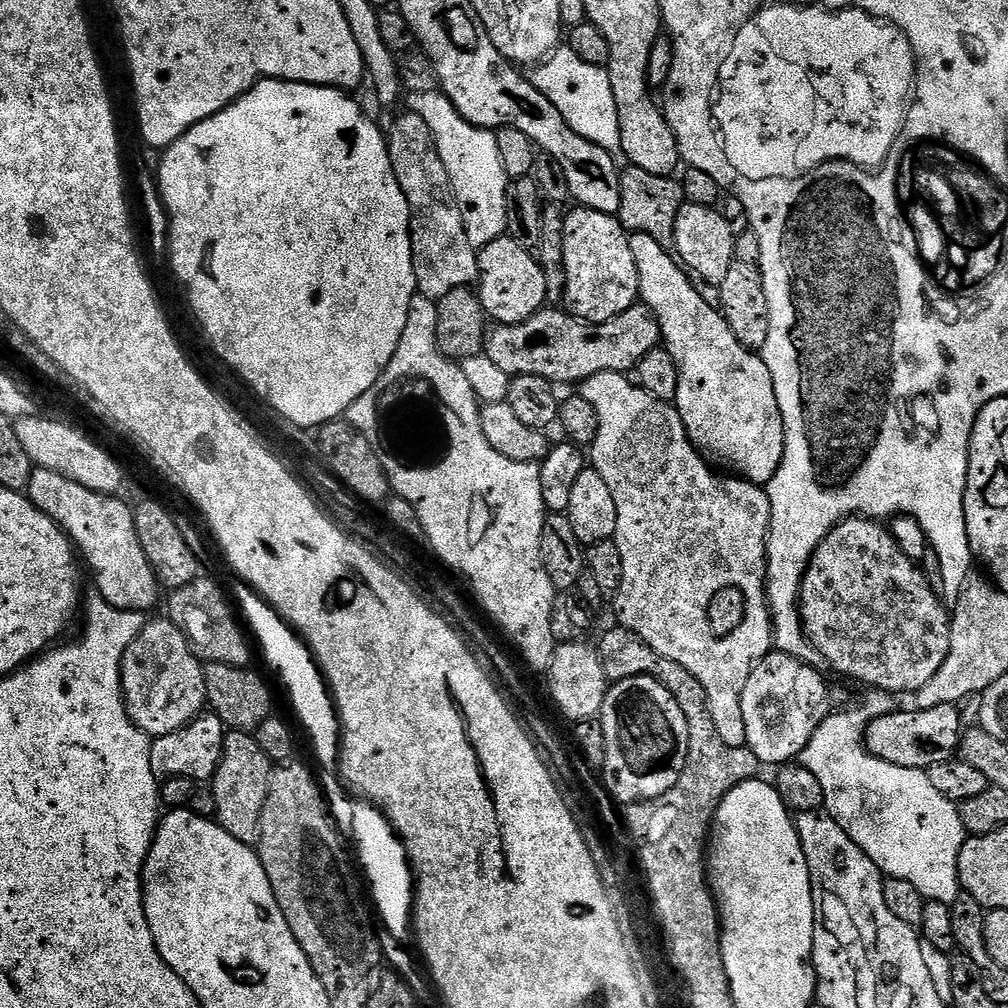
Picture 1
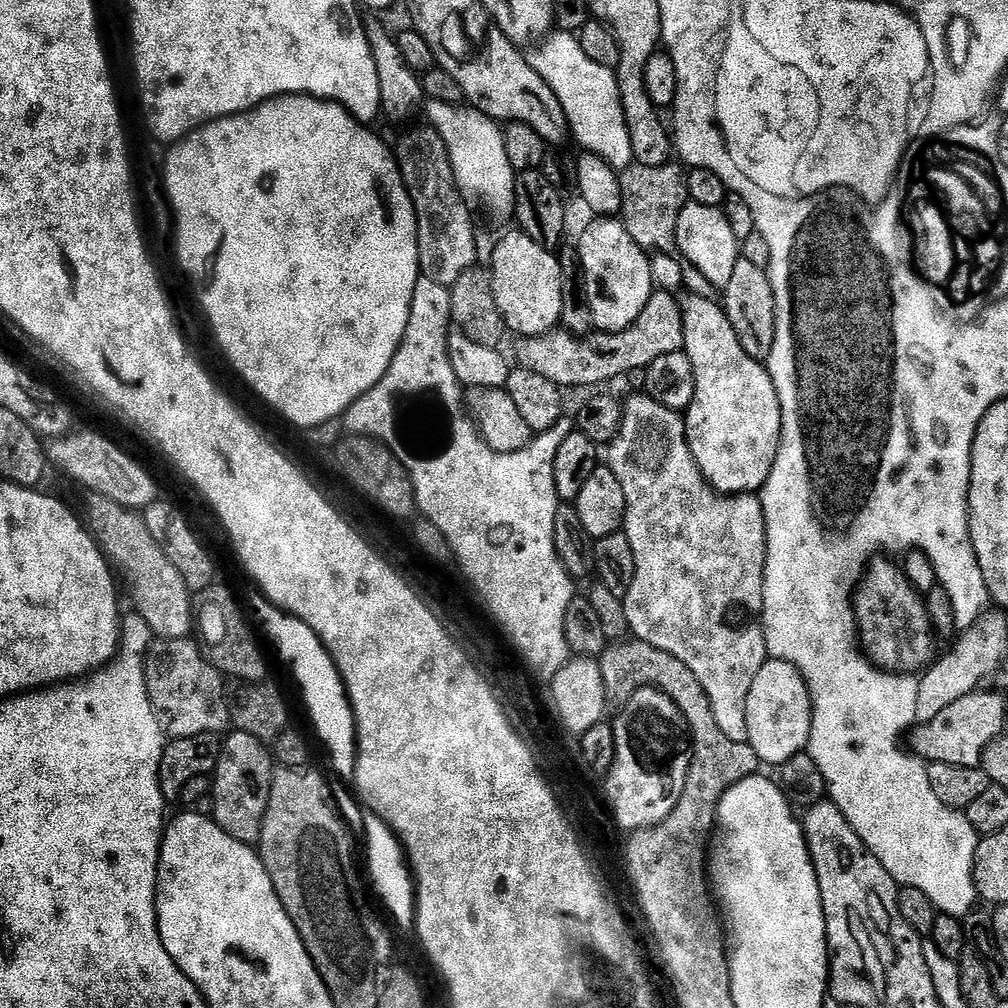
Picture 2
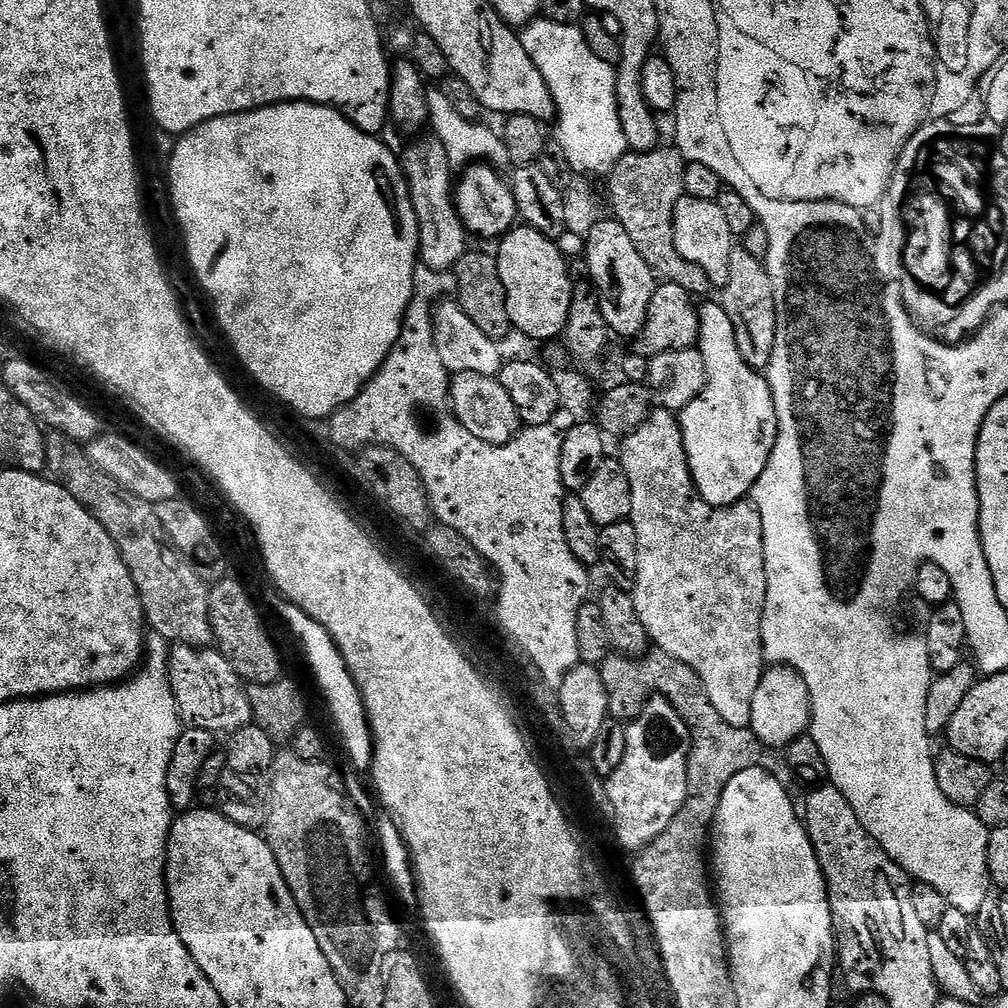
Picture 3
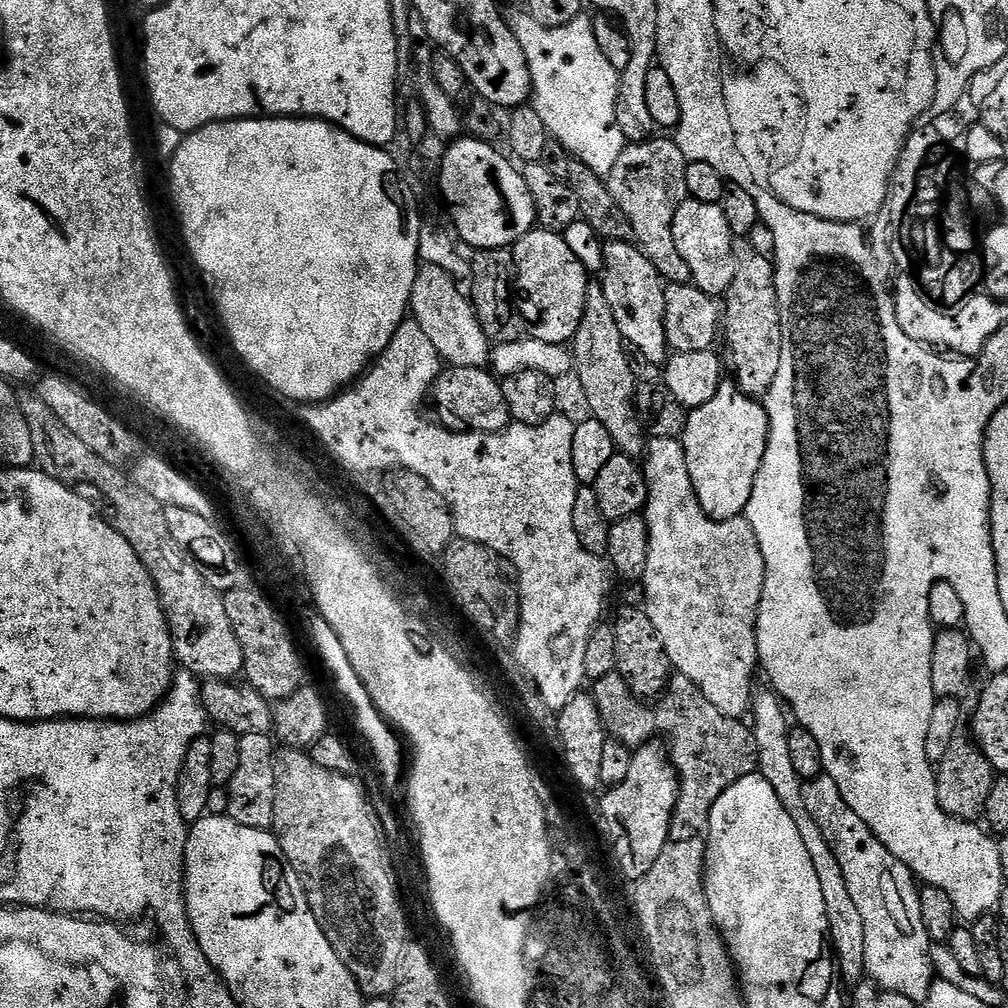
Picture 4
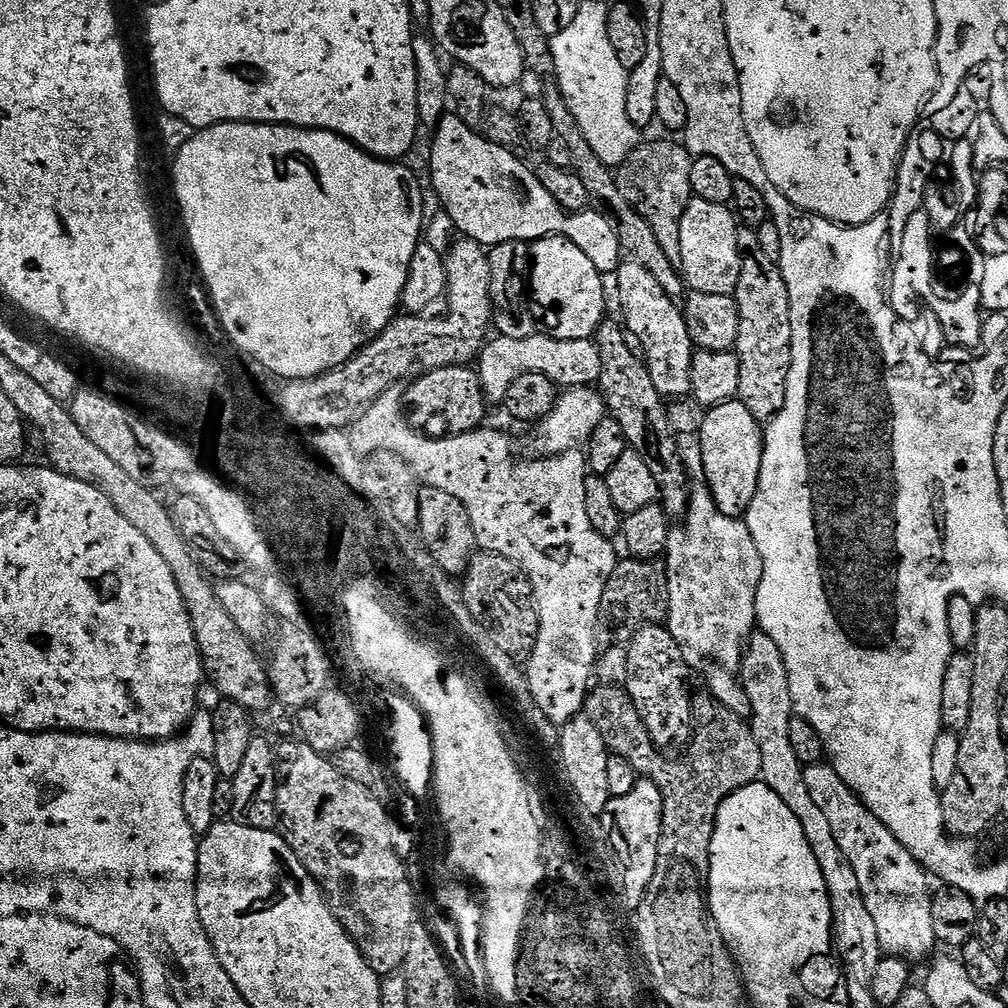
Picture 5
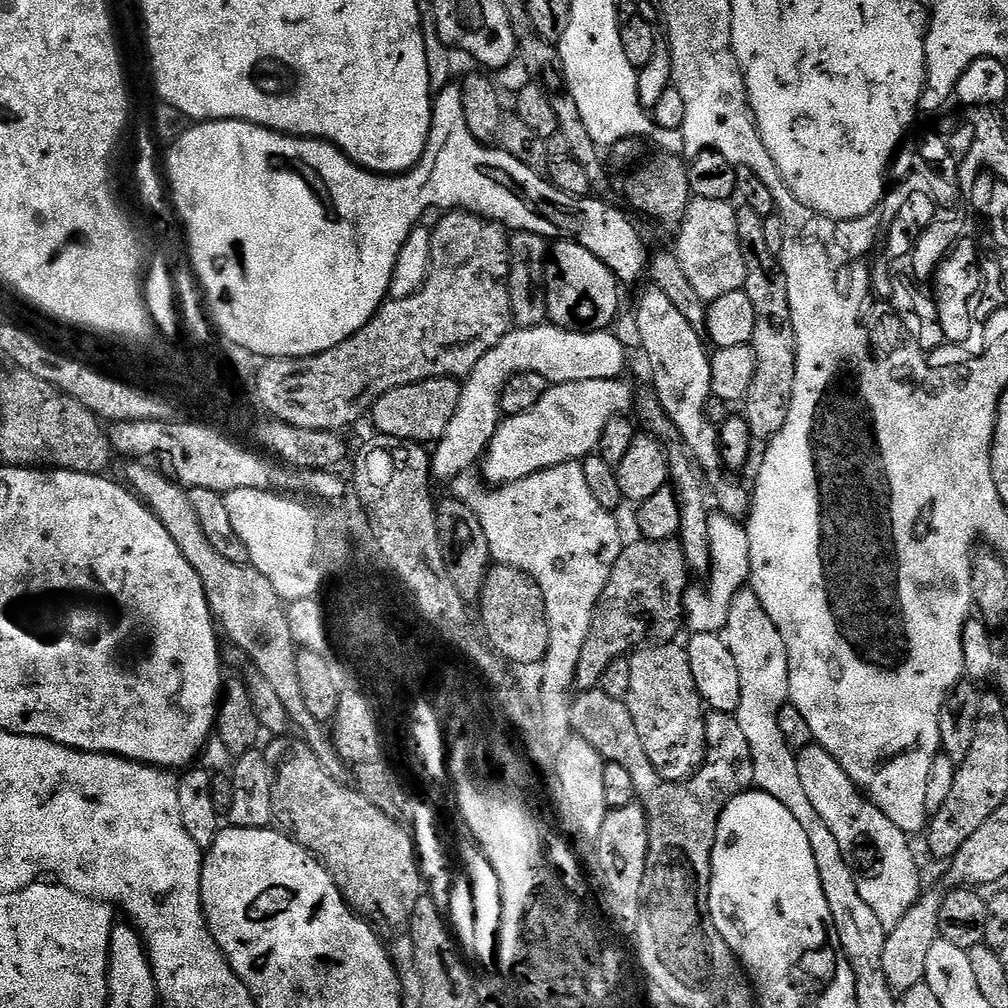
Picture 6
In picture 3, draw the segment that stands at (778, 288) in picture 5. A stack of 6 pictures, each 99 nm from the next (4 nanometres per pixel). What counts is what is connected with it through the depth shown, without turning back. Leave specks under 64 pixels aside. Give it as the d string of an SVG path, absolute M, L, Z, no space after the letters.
M743 246L733 247L730 254L730 282L722 289L722 303L730 322L734 322L734 334L738 338L738 350L749 366L757 370L767 369L774 354L778 314L776 295L765 261L754 258Z

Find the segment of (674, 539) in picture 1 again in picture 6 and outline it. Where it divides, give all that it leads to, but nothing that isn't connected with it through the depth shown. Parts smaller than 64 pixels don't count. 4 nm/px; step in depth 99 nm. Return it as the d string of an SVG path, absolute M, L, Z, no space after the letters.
M712 514L708 517L710 528L710 554L712 555L712 570L706 577L708 590L689 587L684 594L684 618L687 627L693 633L711 632L723 633L728 625L728 611L739 592L745 591L749 583L752 567L750 566L750 542L748 530L743 523L730 519L723 514Z

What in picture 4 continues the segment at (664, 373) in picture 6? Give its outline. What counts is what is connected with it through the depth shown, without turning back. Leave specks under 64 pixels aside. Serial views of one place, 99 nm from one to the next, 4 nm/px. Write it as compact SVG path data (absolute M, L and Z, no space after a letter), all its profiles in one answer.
M609 240L604 245L602 283L606 290L606 302L610 302L610 310L614 310L614 319L618 321L618 330L622 330L625 341L633 349L636 347L650 363L663 365L669 359L670 349L664 329L666 281L660 271L635 243Z

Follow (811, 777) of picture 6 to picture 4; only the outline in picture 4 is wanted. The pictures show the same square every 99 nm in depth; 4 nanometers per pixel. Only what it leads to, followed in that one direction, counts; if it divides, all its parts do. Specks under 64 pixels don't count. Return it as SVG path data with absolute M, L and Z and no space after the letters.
M825 774L807 781L804 801L806 810L810 810L814 822L818 822L822 834L826 834L830 850L834 850L834 858L838 858L838 866L842 866L850 898L854 898L854 906L858 906L858 914L862 914L867 979L873 980L885 992L902 994L917 1002L924 1001L934 983L929 956L934 944L922 922L916 877L905 864L894 858L894 854L890 854L890 850L886 850L886 846L882 846L882 842L878 842L870 826L866 826L850 806L846 806L846 798L842 798L834 778Z

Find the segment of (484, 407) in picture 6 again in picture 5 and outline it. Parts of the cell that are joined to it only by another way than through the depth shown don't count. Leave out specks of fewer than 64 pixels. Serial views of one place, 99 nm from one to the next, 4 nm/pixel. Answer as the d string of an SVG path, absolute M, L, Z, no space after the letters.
M537 334L530 338L506 338L505 336L497 335L495 339L489 339L485 343L484 347L480 349L478 357L480 385L484 391L485 401L504 401L506 390L510 390L510 382L514 382L514 378L522 378L522 374L546 374L546 378L550 378L564 390L592 386L599 381L602 362L592 340L556 340L547 334Z

